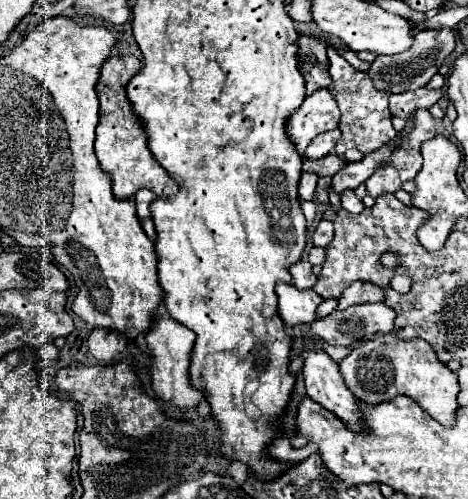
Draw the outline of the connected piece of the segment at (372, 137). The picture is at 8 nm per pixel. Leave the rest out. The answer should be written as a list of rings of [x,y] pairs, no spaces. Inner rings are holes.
[[[334,45],[328,47],[328,61],[330,61],[330,77],[332,77],[332,85],[328,87],[332,97],[336,99],[342,117],[340,117],[340,131],[342,131],[342,139],[336,145],[336,153],[344,155],[348,149],[358,149],[360,153],[370,153],[374,149],[378,149],[380,145],[384,145],[386,141],[396,137],[396,129],[392,127],[392,115],[388,111],[388,93],[386,91],[378,91],[368,73],[354,69],[340,53]]]

